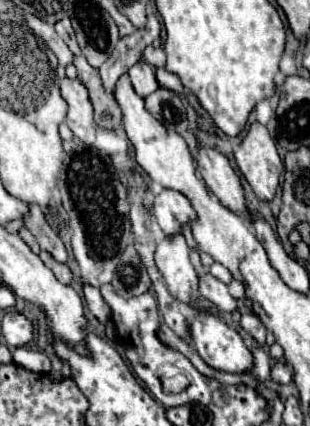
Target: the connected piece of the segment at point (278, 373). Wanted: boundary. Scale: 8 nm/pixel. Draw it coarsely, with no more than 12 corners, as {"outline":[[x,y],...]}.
{"outline":[[284,362],[272,366],[272,380],[278,384],[292,382],[292,370]]}

